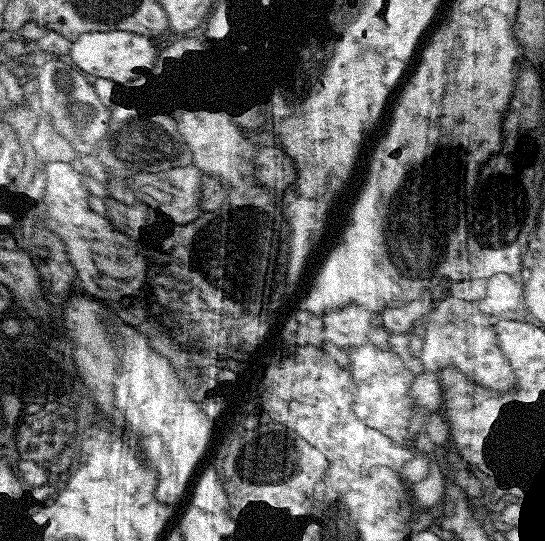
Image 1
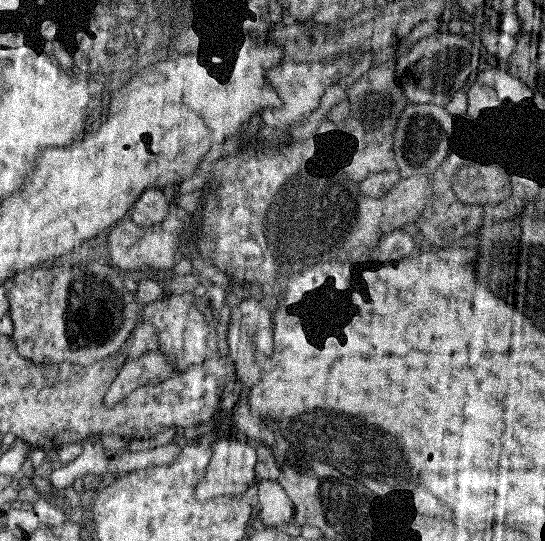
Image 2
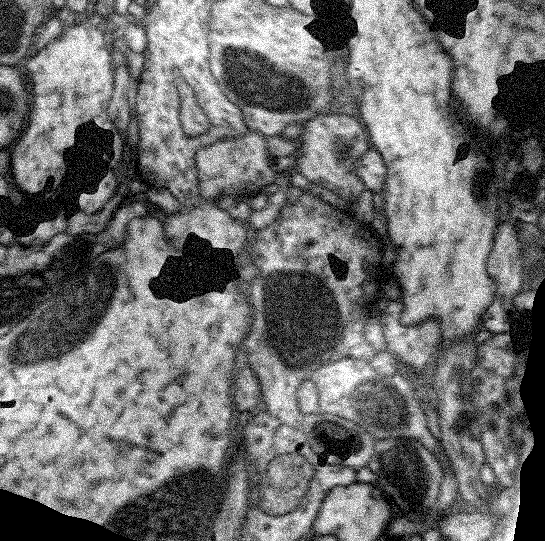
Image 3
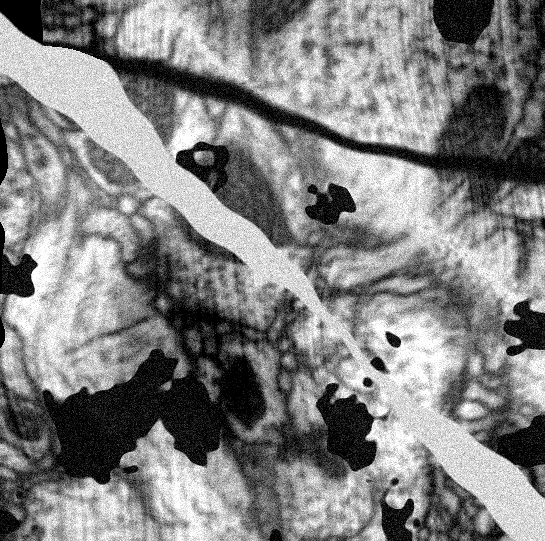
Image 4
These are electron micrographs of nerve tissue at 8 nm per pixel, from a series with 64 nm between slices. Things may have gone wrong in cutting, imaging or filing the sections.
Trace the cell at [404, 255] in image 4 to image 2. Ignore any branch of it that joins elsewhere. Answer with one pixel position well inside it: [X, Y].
[246, 318]

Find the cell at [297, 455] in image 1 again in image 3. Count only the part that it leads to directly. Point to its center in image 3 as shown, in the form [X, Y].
[264, 53]

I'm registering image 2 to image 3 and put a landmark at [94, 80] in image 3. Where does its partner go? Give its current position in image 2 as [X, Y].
[141, 494]

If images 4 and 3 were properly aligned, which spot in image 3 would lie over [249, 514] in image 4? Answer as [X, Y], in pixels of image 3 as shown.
[357, 58]

